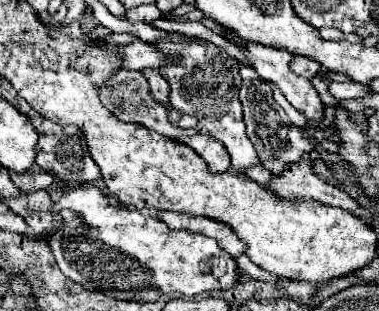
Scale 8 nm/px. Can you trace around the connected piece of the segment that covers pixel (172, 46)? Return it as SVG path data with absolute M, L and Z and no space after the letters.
M156 40L154 46L160 48L168 56L182 56L180 64L166 66L160 70L160 74L168 80L170 90L172 90L170 92L172 108L180 110L182 114L196 116L198 124L226 146L232 158L232 170L240 176L246 176L248 168L258 166L260 162L258 162L252 142L246 136L246 126L242 120L242 104L238 98L242 78L238 74L238 60L234 60L224 50L220 50L218 46L206 40L196 40L190 44Z

